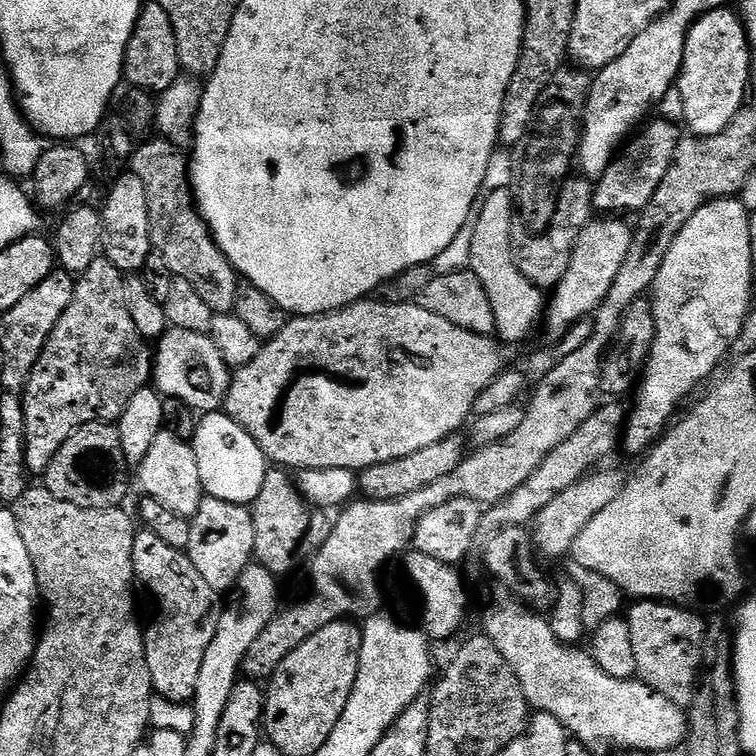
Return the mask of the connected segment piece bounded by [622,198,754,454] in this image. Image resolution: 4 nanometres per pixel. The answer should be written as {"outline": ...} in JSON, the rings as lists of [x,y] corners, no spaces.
{"outline":[[[736,198],[712,200],[702,206],[702,210],[698,210],[698,214],[694,214],[694,218],[682,226],[670,250],[666,250],[658,278],[654,278],[650,289],[656,333],[652,353],[642,369],[636,405],[630,408],[626,416],[622,437],[622,448],[626,451],[647,453],[665,435],[670,421],[677,415],[676,407],[719,366],[724,355],[729,355],[733,342],[742,330],[744,319],[748,317],[748,309],[754,304],[752,256],[754,249],[750,246],[750,213]]]}

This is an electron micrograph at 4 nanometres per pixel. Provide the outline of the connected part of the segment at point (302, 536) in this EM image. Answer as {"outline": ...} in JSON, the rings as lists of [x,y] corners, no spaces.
{"outline":[[[279,466],[269,467],[266,478],[262,478],[262,490],[258,490],[258,498],[253,500],[250,511],[254,518],[254,560],[259,567],[270,570],[278,578],[284,578],[287,572],[292,572],[300,563],[311,561],[312,557],[332,532],[333,521],[327,520],[323,511],[317,510],[305,500],[300,489],[296,487],[295,479],[285,469]]]}

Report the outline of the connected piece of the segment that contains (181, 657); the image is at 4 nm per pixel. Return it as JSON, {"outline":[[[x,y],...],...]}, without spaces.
{"outline":[[[137,531],[132,561],[137,581],[148,587],[156,603],[156,613],[144,628],[146,666],[150,670],[152,691],[159,699],[187,704],[194,698],[202,658],[214,639],[218,608],[212,605],[212,599],[217,599],[218,594],[210,582],[198,574],[187,551],[166,546],[166,542],[153,532]]]}

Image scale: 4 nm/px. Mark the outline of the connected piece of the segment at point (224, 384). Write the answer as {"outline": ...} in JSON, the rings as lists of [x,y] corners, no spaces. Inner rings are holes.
{"outline":[[[169,327],[154,348],[154,384],[165,397],[181,400],[197,413],[221,411],[228,396],[230,369],[207,334]]]}

